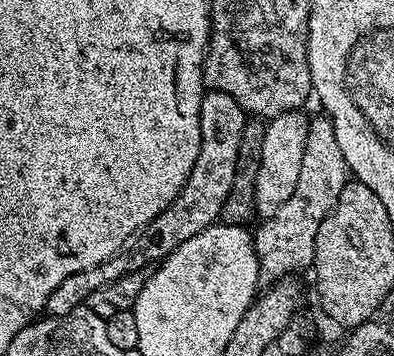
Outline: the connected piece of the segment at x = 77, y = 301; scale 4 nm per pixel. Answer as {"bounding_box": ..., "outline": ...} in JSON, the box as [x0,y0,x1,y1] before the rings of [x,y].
{"bounding_box":[45,90,247,318],"outline":[[[219,90],[209,91],[202,99],[200,112],[200,156],[196,156],[196,164],[176,200],[172,200],[172,204],[156,216],[156,220],[148,223],[125,249],[104,260],[104,264],[96,264],[96,268],[84,268],[68,276],[68,280],[60,283],[52,291],[52,296],[48,296],[45,313],[51,318],[68,316],[68,312],[86,305],[88,296],[92,296],[96,288],[104,288],[104,284],[112,284],[112,280],[120,280],[120,276],[128,276],[128,272],[146,270],[180,248],[184,240],[192,240],[192,236],[204,232],[204,228],[215,225],[220,219],[220,208],[224,208],[224,196],[228,196],[228,188],[232,188],[232,176],[236,176],[236,156],[240,152],[240,136],[247,117],[246,111],[232,100],[232,96]]]}

